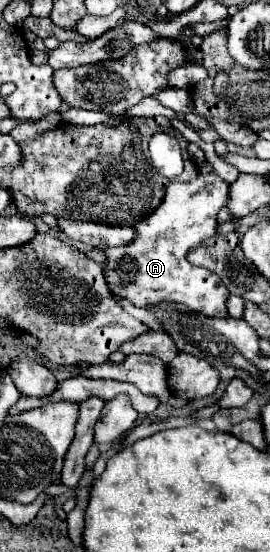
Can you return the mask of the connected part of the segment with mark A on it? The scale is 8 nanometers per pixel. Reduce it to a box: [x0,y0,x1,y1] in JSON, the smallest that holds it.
[105,172,229,316]

